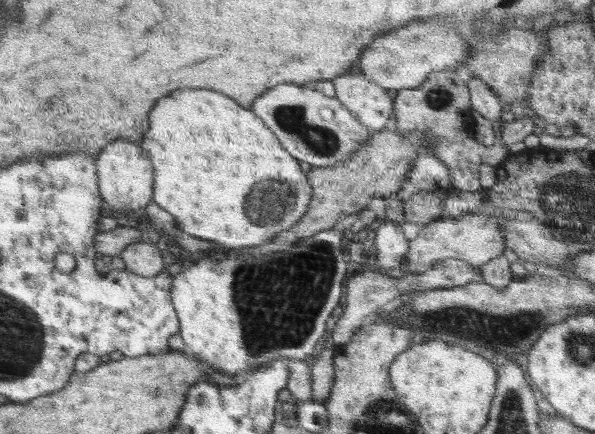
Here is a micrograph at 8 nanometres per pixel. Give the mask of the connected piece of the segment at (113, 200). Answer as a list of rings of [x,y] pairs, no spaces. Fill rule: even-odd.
[[[119,140],[107,148],[107,152],[99,158],[98,171],[101,174],[102,197],[115,210],[125,211],[129,208],[139,210],[146,208],[154,201],[155,192],[155,163],[150,154],[146,153],[141,141]]]

